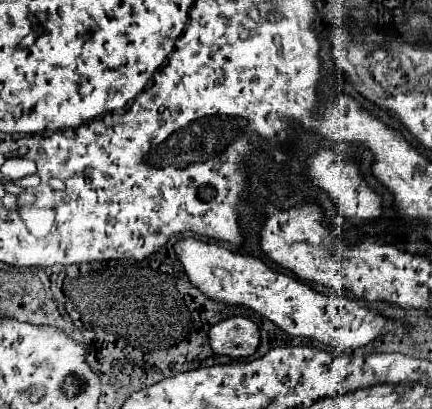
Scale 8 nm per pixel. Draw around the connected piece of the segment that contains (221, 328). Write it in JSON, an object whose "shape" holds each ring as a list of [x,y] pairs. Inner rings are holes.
{"shape":[[[244,316],[218,322],[214,328],[210,328],[208,336],[216,354],[226,354],[232,358],[246,358],[254,354],[260,344],[258,326]]]}

